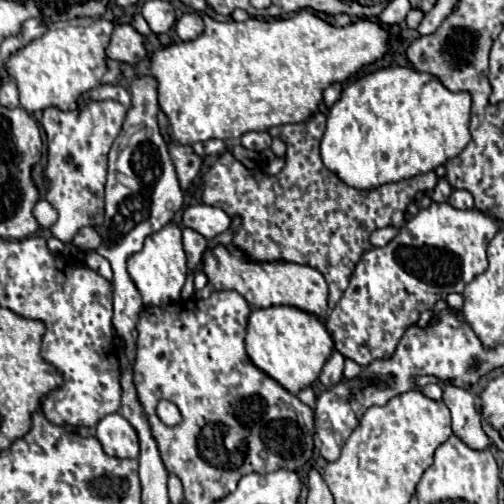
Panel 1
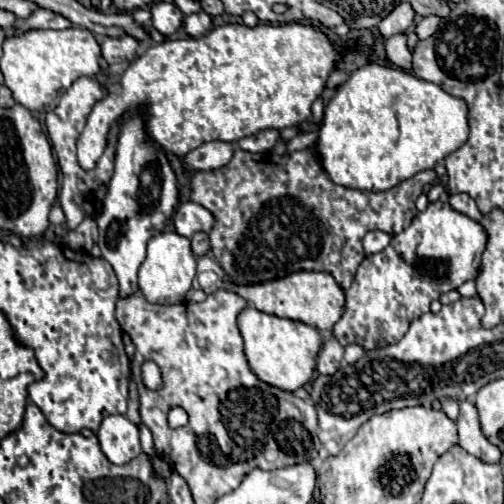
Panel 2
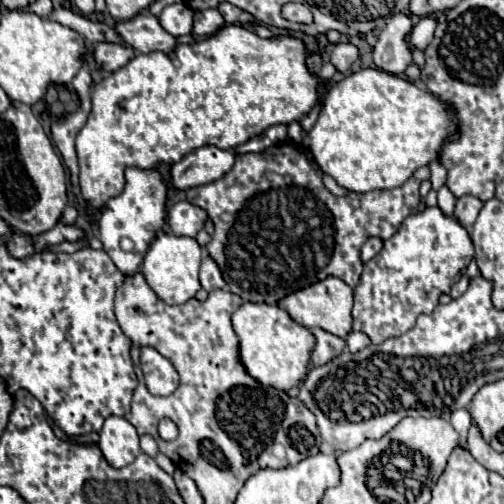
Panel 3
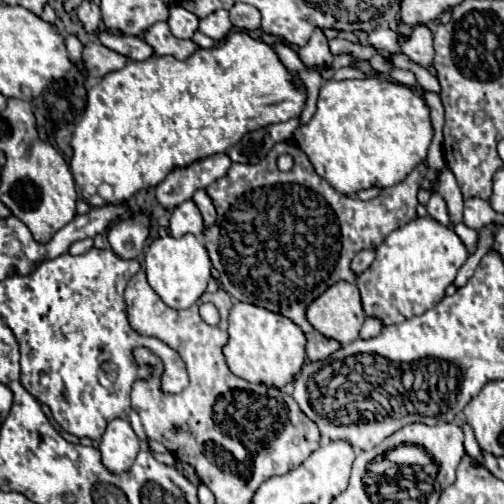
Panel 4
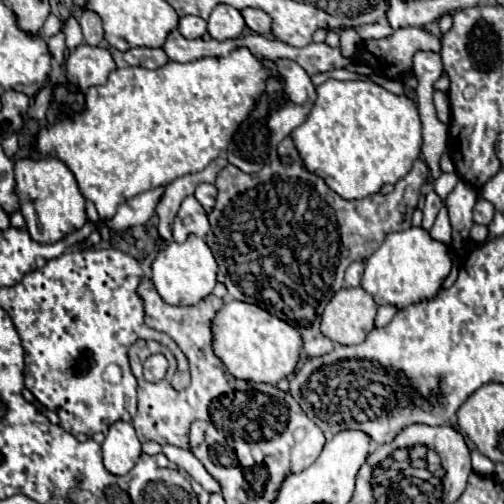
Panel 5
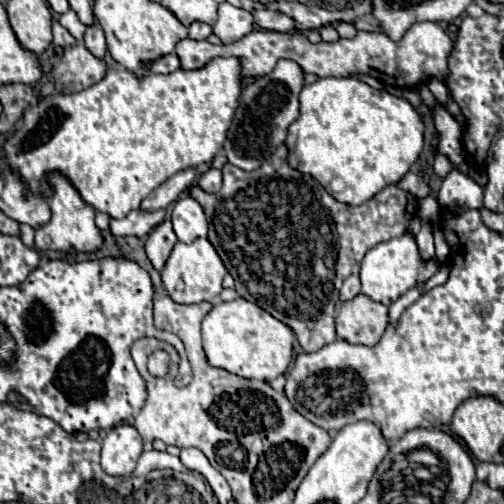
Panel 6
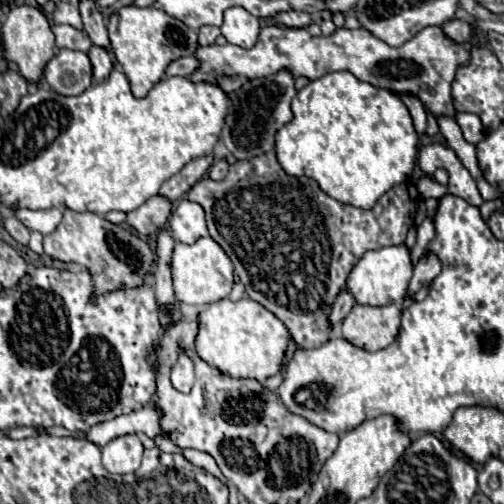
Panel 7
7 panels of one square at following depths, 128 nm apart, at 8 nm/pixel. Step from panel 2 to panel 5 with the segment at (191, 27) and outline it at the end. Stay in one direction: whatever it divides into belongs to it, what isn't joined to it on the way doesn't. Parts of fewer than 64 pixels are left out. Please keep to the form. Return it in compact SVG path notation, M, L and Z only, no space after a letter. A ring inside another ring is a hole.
M218 4L210 18L208 18L208 32L214 40L230 40L242 36L244 30L244 18L240 10L228 6L228 4Z

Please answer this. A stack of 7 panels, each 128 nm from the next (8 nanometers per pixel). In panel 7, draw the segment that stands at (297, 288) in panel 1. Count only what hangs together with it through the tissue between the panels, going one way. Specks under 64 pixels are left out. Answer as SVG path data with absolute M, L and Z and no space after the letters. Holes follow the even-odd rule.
M356 304L342 322L344 338L368 352L388 348L400 330L402 310L396 304L372 308Z

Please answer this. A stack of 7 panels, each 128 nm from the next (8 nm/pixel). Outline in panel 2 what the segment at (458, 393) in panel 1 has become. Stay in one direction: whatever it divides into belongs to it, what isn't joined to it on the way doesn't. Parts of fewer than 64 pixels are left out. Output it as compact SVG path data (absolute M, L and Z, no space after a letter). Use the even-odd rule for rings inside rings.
M460 402L460 418L458 418L458 436L460 446L470 452L472 456L484 460L486 464L500 464L502 452L486 440L486 436L480 430L478 422L478 410L474 404Z

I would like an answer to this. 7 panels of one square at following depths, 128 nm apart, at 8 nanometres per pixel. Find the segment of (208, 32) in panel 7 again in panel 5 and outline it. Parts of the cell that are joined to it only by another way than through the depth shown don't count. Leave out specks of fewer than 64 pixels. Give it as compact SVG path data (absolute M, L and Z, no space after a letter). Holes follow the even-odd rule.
M184 16L184 18L180 18L178 30L186 38L200 38L206 34L206 22L200 16Z

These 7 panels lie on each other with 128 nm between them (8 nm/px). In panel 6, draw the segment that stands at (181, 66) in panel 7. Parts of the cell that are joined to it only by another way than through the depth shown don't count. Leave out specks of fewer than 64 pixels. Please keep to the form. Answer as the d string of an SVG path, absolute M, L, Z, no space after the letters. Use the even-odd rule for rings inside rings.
M176 54L162 56L156 62L152 62L152 66L150 66L150 72L156 72L156 74L170 74L174 70L180 70L180 60Z

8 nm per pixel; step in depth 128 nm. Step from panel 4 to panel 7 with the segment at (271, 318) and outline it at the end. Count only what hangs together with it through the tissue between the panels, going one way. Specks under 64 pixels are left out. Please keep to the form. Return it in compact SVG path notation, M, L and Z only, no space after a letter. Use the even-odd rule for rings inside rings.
M222 298L214 304L208 304L198 314L198 356L232 378L254 378L264 382L268 376L280 372L284 352L288 348L288 338L290 334L286 326L252 298L242 298L238 302Z

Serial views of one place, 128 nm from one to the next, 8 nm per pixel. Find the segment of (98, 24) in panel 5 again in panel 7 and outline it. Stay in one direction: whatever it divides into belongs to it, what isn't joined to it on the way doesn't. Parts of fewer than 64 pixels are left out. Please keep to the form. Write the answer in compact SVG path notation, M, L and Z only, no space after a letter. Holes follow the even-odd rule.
M92 46L90 52L88 52L88 58L92 62L92 74L94 74L94 80L96 82L104 82L110 72L114 70L112 66L112 56L108 54L108 50L104 48L98 48L98 46Z

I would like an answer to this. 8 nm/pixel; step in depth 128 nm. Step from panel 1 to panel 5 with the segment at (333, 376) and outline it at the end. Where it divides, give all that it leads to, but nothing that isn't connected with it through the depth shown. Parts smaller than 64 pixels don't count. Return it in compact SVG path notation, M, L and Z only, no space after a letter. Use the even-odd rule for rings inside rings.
M284 138L278 150L280 150L278 158L266 164L258 174L246 174L232 166L226 166L218 174L218 180L216 180L218 196L216 196L214 210L208 214L212 228L210 228L210 236L206 236L206 242L218 262L220 272L226 276L226 288L234 300L256 304L264 308L266 312L278 316L280 320L292 324L302 334L304 352L308 356L324 356L334 348L334 344L330 338L326 338L320 332L320 316L328 300L344 286L346 268L352 262L366 260L380 246L378 234L382 242L386 234L410 226L412 212L416 210L418 196L420 196L418 186L422 186L428 180L430 170L424 164L424 160L416 160L410 176L404 176L400 182L396 182L394 192L390 194L378 192L362 200L344 200L334 190L330 190L320 176L310 174L302 168L302 160L298 156L298 150L294 148L292 138ZM284 156L290 156L292 164L284 166L282 164ZM272 244L288 246L292 252L292 258L286 260L274 254L270 264Z

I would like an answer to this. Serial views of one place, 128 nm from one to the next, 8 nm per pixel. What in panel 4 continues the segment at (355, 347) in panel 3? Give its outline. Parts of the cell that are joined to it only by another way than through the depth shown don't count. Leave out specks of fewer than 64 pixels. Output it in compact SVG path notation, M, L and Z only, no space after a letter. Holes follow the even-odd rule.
M368 318L366 322L364 322L364 326L362 326L362 330L360 330L360 338L372 338L372 336L376 336L380 330L382 330L382 320L378 320L378 318Z

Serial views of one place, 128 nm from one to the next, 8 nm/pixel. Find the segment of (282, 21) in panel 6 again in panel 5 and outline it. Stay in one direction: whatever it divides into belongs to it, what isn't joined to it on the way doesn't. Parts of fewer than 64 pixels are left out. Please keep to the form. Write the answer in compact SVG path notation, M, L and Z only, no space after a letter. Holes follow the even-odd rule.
M246 8L242 10L242 16L246 20L246 26L252 28L252 32L268 36L272 30L272 18L264 12L264 10L254 10L254 8Z

